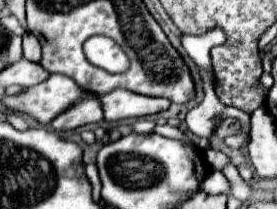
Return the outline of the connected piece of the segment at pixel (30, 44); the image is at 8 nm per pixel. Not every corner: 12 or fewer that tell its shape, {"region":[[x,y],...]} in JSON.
{"region":[[31,33],[23,35],[23,55],[41,61],[41,45]]}

